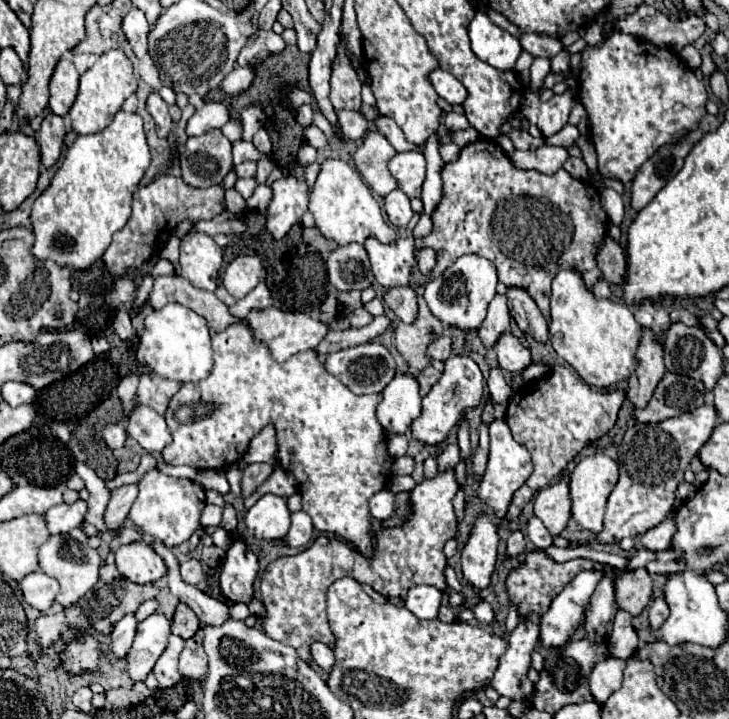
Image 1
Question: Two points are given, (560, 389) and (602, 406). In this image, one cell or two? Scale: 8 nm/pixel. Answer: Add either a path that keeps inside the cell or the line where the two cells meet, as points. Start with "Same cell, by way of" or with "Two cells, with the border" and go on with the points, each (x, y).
Same cell, by way of (591, 400), (604, 401)

